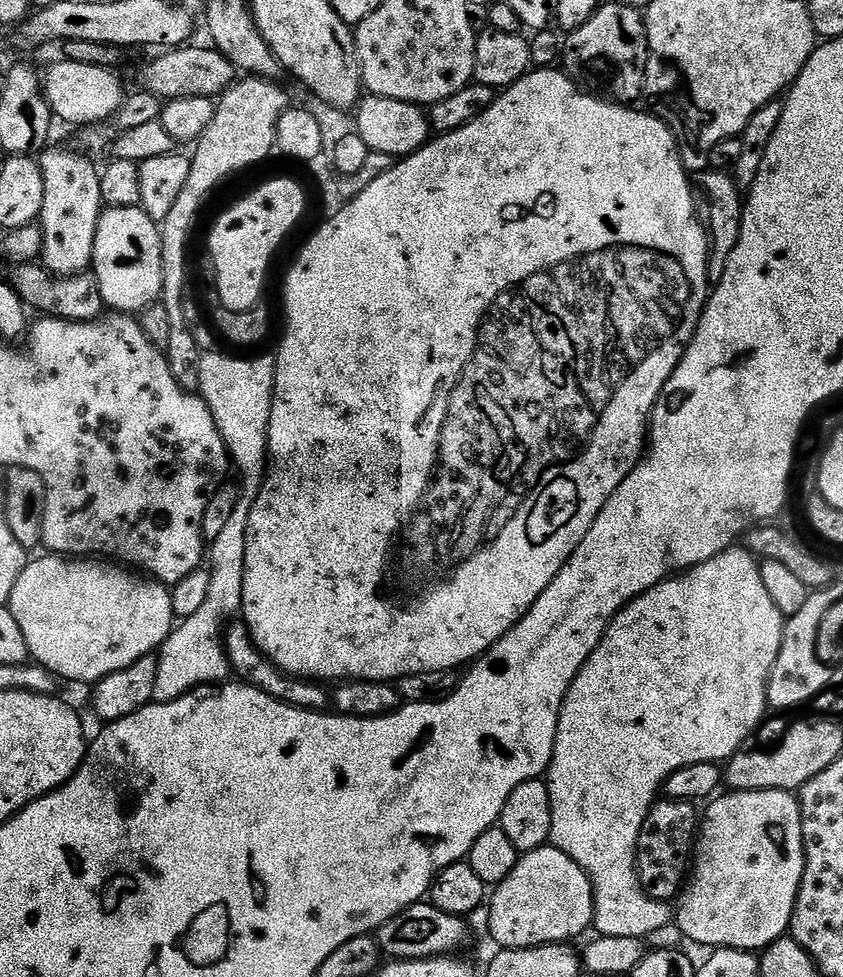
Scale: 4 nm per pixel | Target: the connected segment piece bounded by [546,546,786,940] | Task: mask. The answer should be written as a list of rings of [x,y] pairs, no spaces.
[[[744,546],[727,548],[722,554],[702,562],[698,566],[689,568],[662,581],[658,586],[646,590],[638,598],[634,598],[626,607],[615,616],[612,625],[606,630],[602,642],[590,654],[590,658],[578,670],[566,698],[562,702],[562,710],[558,718],[558,730],[554,742],[552,761],[548,763],[546,783],[550,794],[550,814],[552,815],[551,847],[562,850],[590,878],[592,893],[594,894],[594,928],[599,935],[610,938],[638,938],[644,940],[655,932],[663,930],[667,924],[674,920],[674,912],[663,900],[652,900],[644,892],[640,884],[638,870],[636,869],[636,851],[638,838],[642,834],[642,822],[650,814],[653,804],[661,795],[664,783],[672,774],[686,766],[694,766],[702,762],[720,764],[732,759],[734,753],[749,743],[748,740],[756,732],[756,727],[764,720],[764,712],[769,711],[768,706],[768,679],[770,670],[778,658],[778,650],[782,650],[782,634],[786,617],[774,606],[766,586],[762,582],[760,573],[761,561],[753,556]]]

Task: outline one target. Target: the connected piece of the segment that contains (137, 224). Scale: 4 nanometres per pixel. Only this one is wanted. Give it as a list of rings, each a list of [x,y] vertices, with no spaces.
[[[105,207],[94,238],[91,271],[105,305],[113,313],[139,314],[157,303],[162,290],[162,242],[157,221],[151,220],[141,207]]]

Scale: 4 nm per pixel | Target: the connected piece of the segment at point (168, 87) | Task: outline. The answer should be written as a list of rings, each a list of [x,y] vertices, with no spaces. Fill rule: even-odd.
[[[181,46],[161,51],[140,72],[139,87],[145,92],[154,94],[161,102],[181,100],[182,98],[219,98],[227,88],[238,79],[236,67],[211,46],[192,48]]]

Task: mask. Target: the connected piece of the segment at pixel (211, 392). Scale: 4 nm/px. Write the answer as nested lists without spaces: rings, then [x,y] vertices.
[[[212,352],[200,357],[199,395],[208,403],[210,414],[214,414],[214,422],[222,434],[224,444],[228,447],[231,463],[244,475],[243,498],[237,499],[234,514],[226,521],[226,526],[210,542],[206,552],[206,567],[210,574],[210,587],[206,594],[206,606],[198,609],[198,614],[180,620],[168,635],[168,639],[158,649],[158,682],[154,682],[153,701],[158,704],[174,702],[195,688],[216,686],[227,681],[230,676],[228,655],[224,653],[222,633],[232,616],[244,606],[244,579],[246,578],[246,526],[248,515],[252,509],[252,501],[260,493],[264,477],[268,471],[268,427],[270,426],[270,410],[272,409],[272,388],[276,384],[276,365],[273,357],[260,356],[257,360],[239,360],[236,356],[223,356],[220,352]]]

